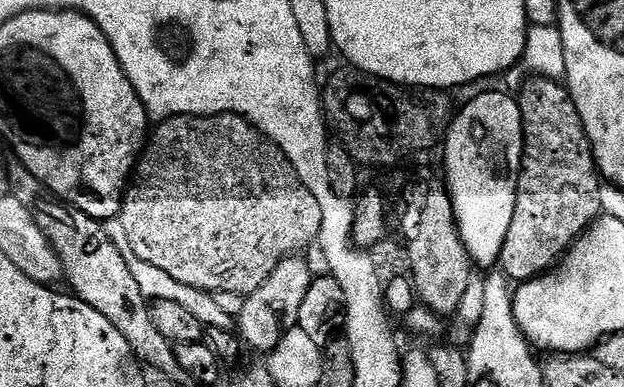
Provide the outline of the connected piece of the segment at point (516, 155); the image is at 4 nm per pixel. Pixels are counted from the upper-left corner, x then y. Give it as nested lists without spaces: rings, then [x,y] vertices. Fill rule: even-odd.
[[[510,93],[482,95],[471,104],[463,106],[458,112],[453,116],[444,136],[444,148],[446,147],[444,182],[451,205],[454,207],[454,221],[458,226],[458,235],[462,238],[467,254],[470,255],[471,264],[475,268],[490,269],[501,260],[504,237],[508,237],[508,225],[512,225],[512,213],[516,209],[518,173],[522,169],[522,114],[518,108],[517,98]]]

